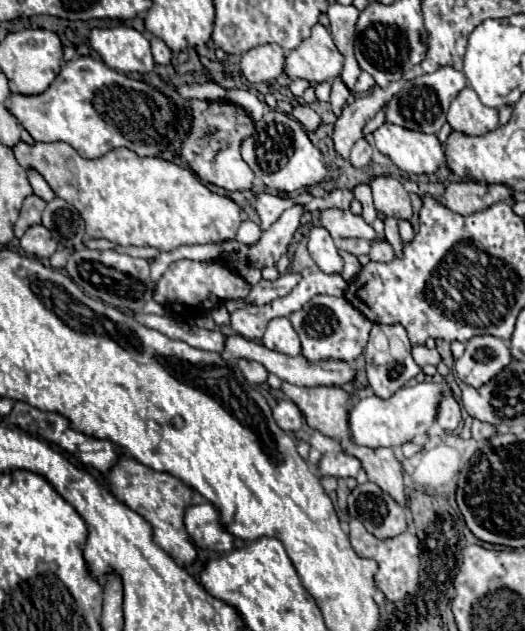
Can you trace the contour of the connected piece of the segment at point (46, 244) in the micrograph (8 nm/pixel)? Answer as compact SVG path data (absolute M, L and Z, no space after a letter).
M36 224L24 232L24 236L20 238L20 246L24 252L28 252L32 256L50 258L56 252L58 242L54 242L50 230L46 230L42 224Z

